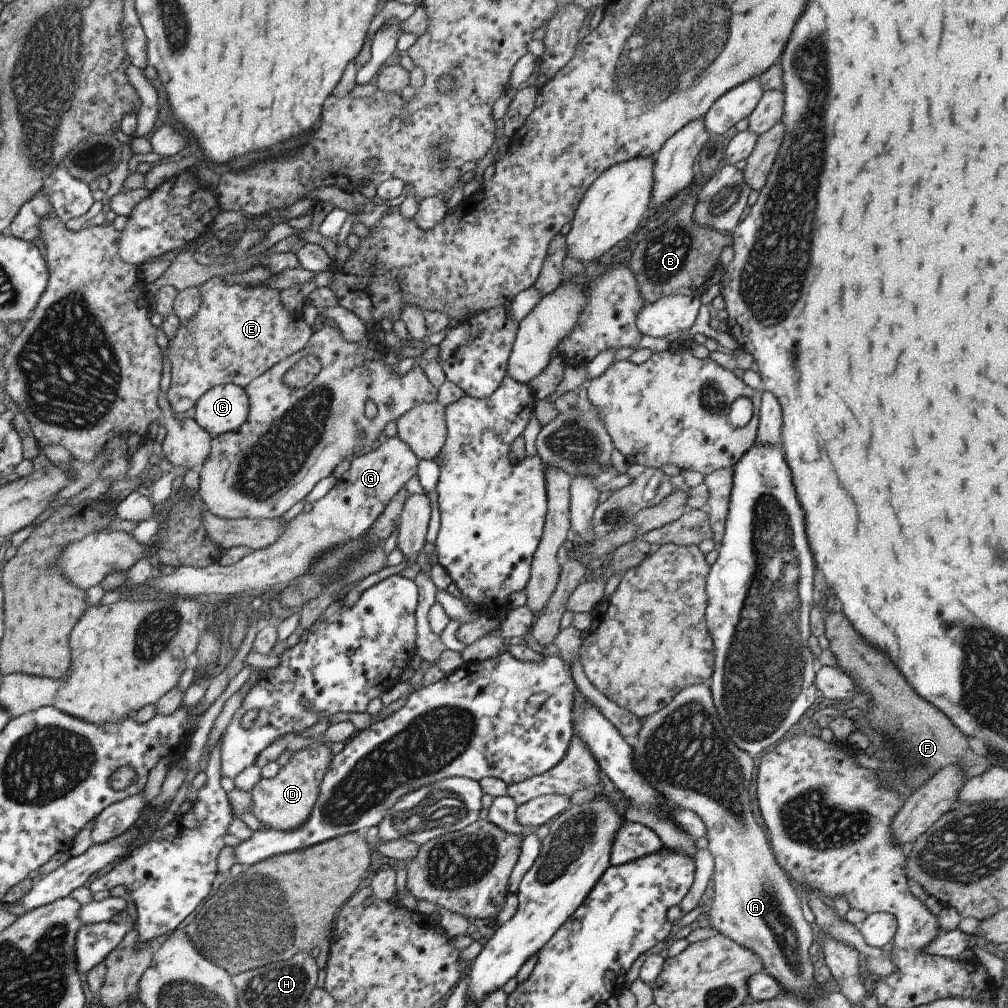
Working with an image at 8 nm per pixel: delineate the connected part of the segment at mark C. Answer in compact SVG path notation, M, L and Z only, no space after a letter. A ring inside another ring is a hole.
M218 384L206 390L195 403L193 420L212 437L234 431L247 418L249 403L244 387Z

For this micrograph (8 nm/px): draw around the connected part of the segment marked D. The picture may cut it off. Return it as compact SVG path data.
M314 744L312 748L291 754L291 759L270 779L260 778L248 790L251 795L251 814L269 830L295 830L304 824L313 808L319 785L330 764L329 747Z

